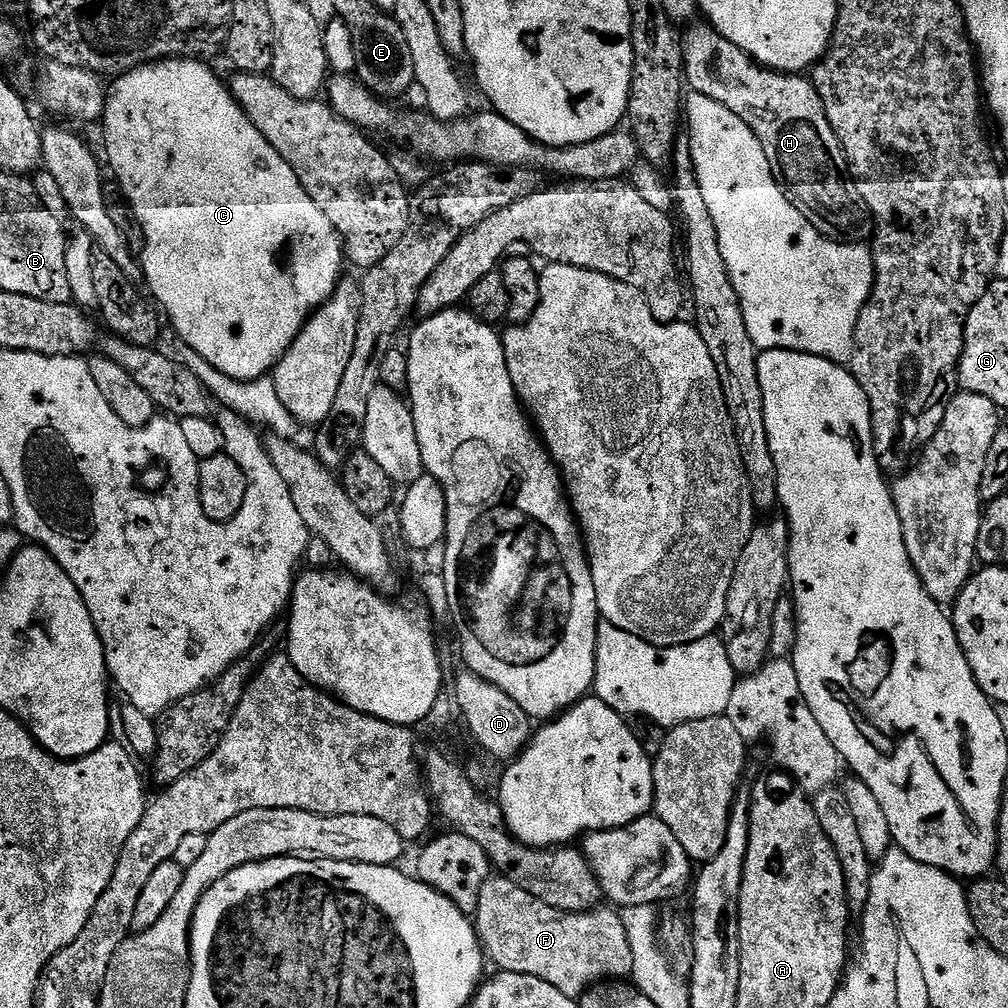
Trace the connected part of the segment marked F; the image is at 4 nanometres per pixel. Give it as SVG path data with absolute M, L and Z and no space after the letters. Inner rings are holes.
M496 874L482 887L478 908L474 915L476 937L484 955L502 972L514 974L530 974L534 978L542 978L542 982L550 982L554 990L562 990L562 994L579 998L594 984L601 982L620 982L631 977L634 966L634 954L630 954L630 938L626 938L624 917L615 907L597 906L590 912L563 912L554 910L554 906L546 906L546 902L538 902L534 894L526 894L522 886L510 882L505 876Z

